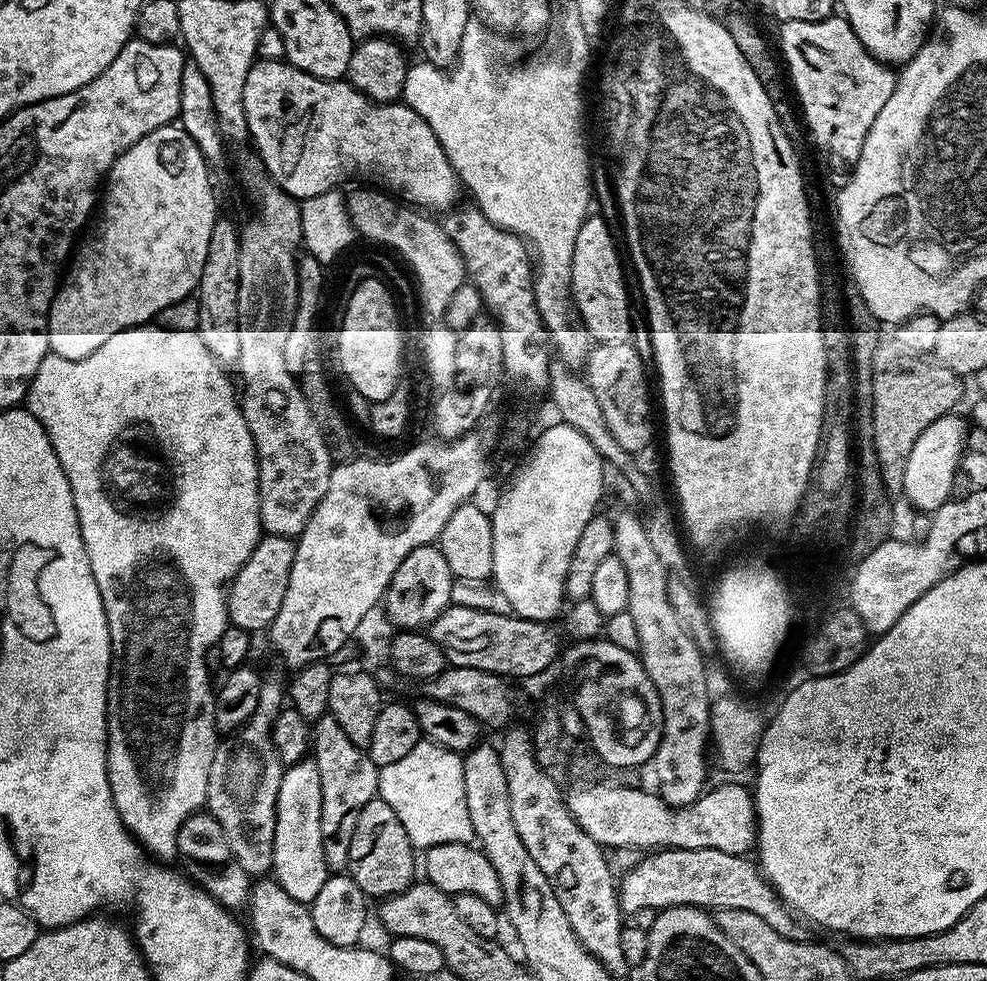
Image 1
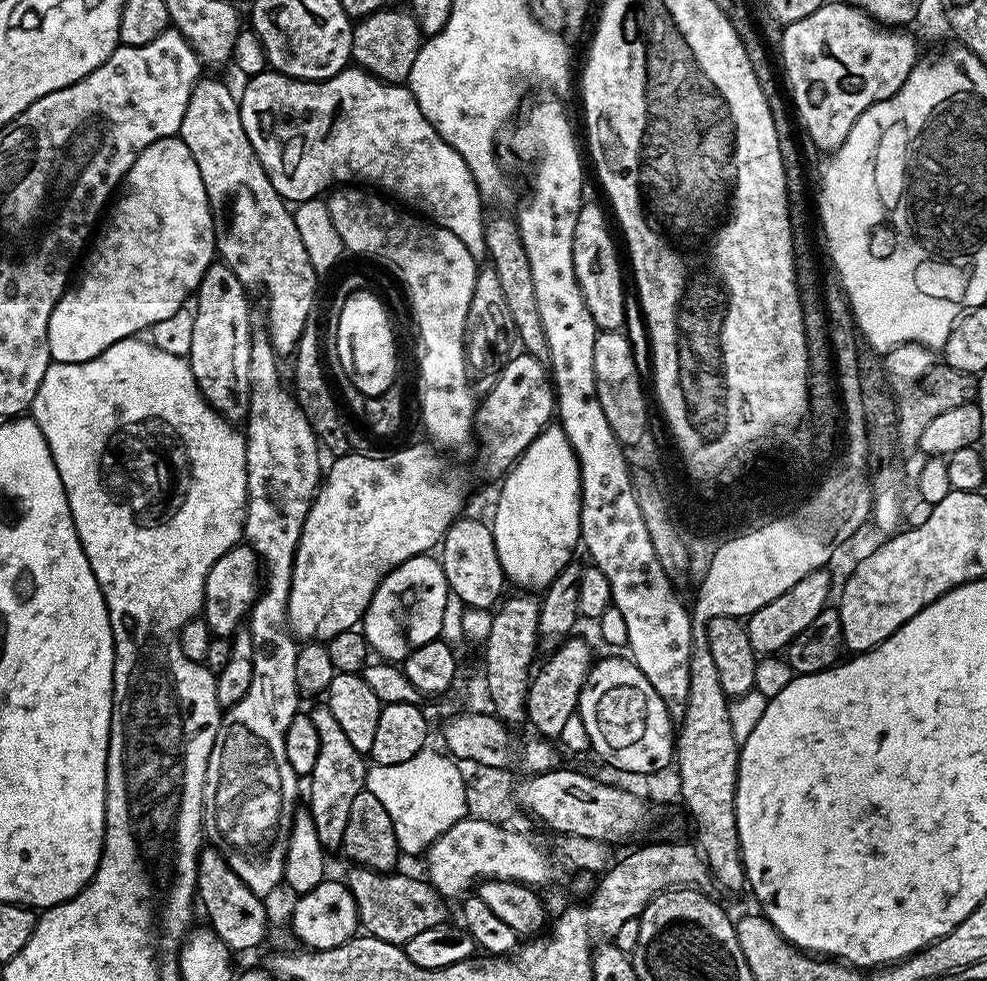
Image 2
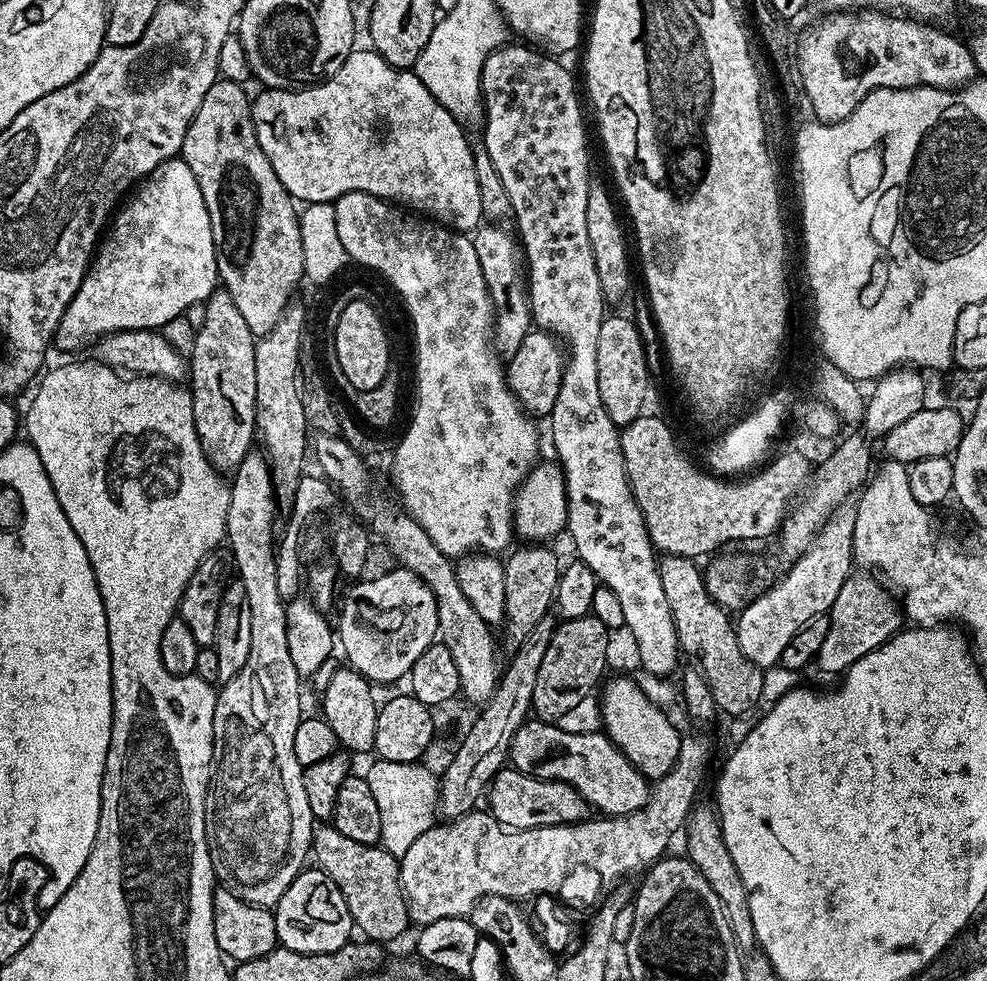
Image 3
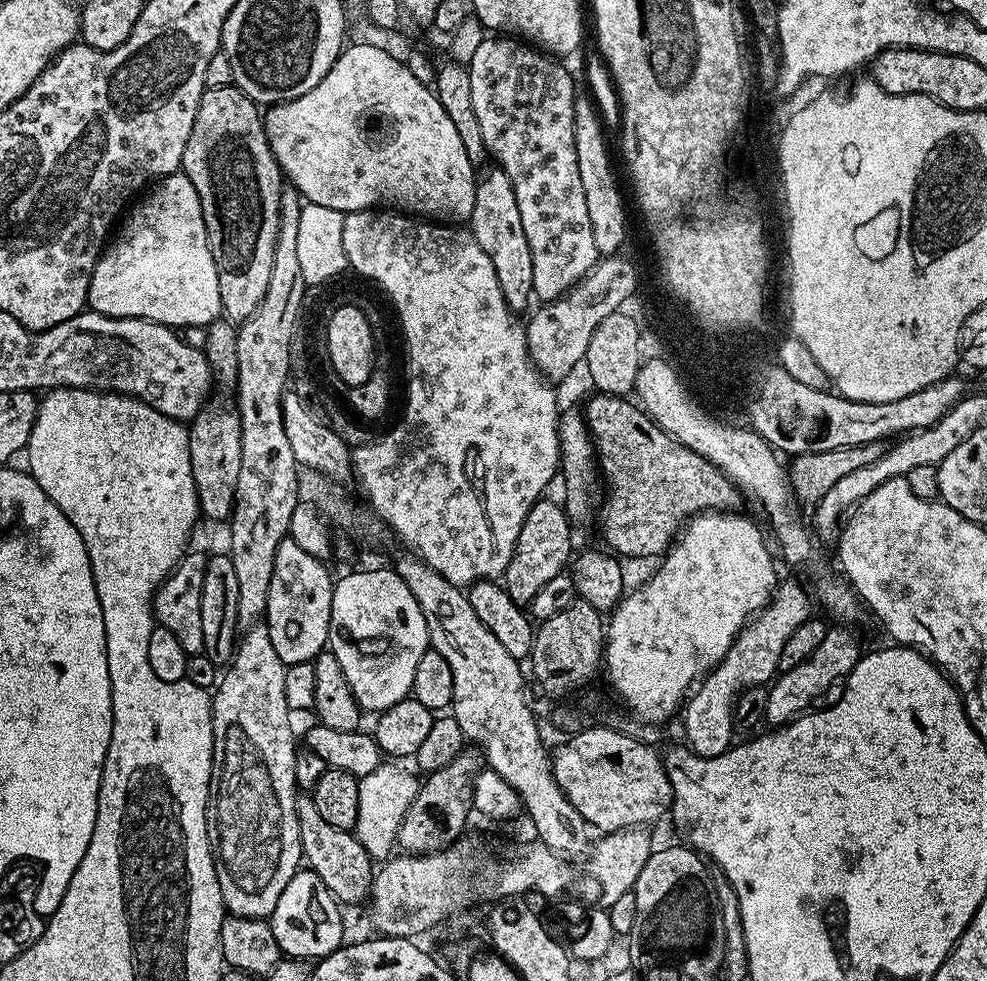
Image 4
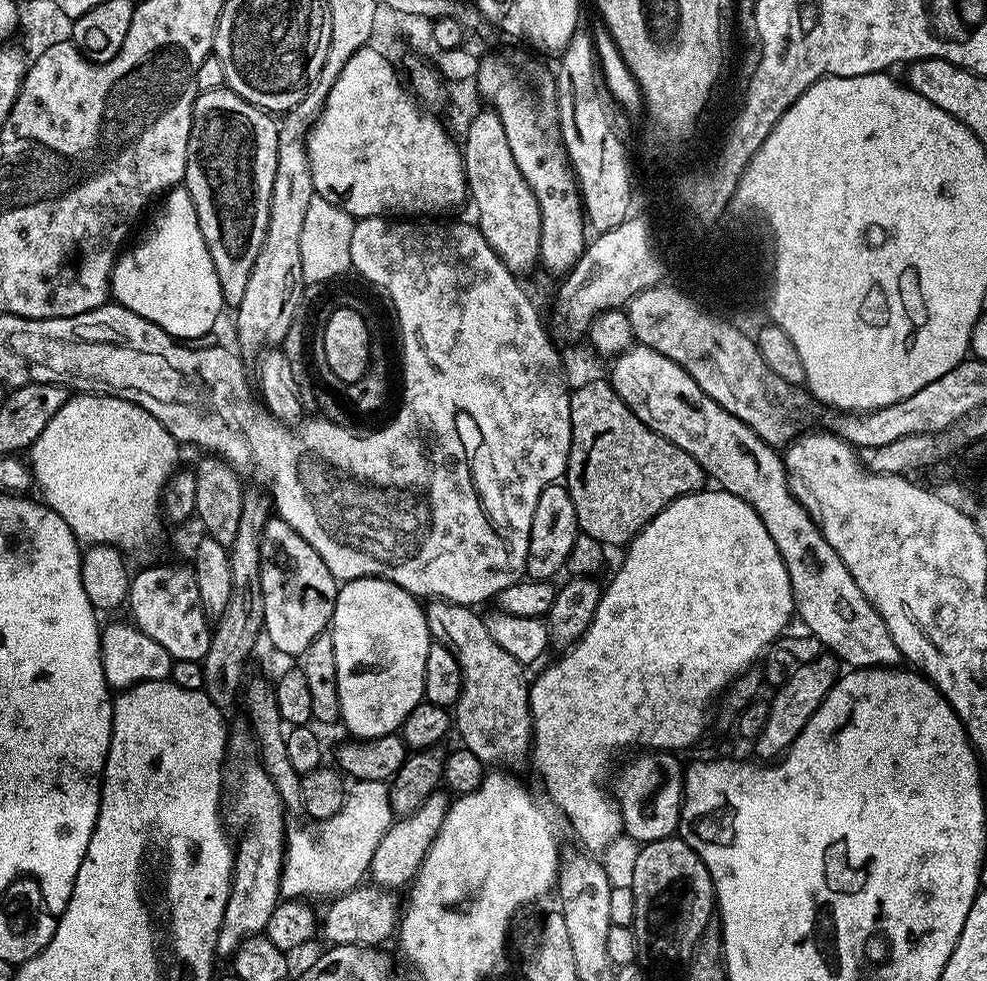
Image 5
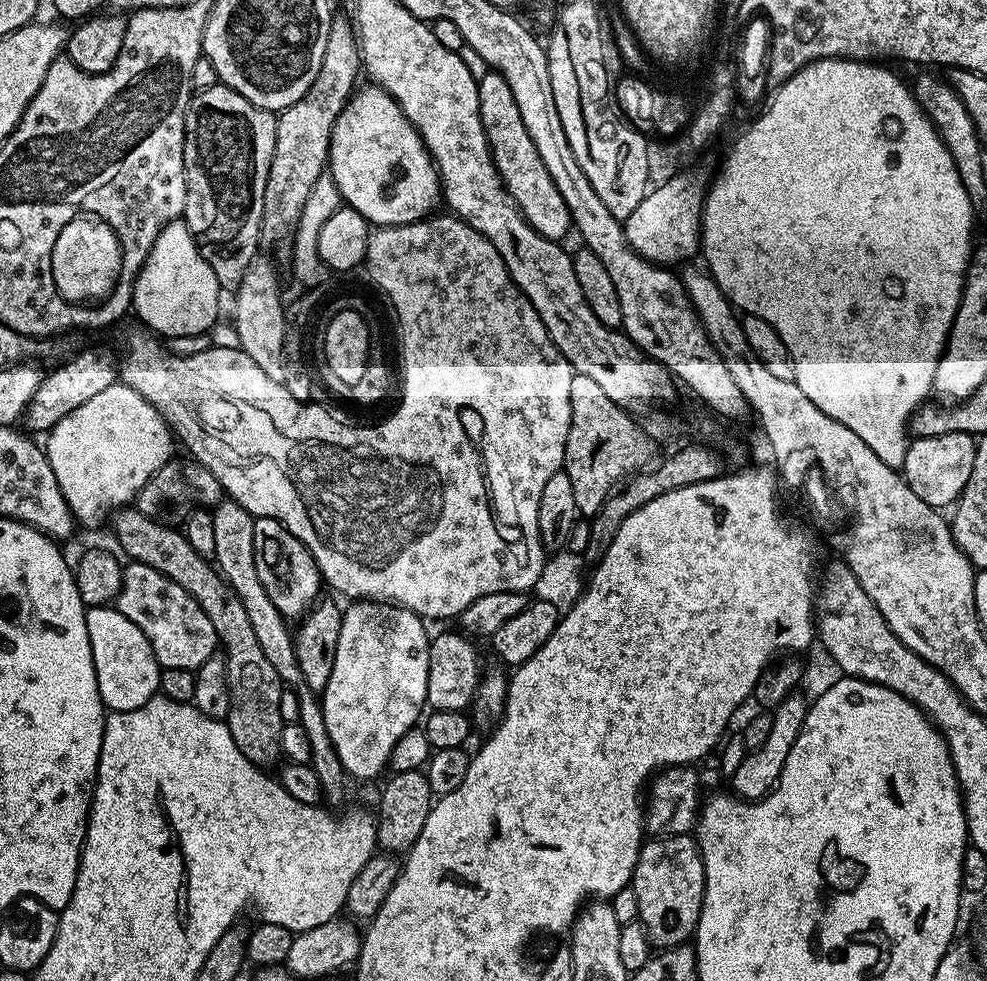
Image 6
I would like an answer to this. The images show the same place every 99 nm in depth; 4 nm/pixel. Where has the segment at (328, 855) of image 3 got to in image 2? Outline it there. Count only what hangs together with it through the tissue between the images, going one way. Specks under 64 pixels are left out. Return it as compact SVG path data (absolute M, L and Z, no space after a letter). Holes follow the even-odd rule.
M359 866L349 869L346 883L356 903L359 927L367 935L403 946L416 934L443 925L449 919L445 897L427 879L415 880L412 876L396 876L395 871L376 872Z

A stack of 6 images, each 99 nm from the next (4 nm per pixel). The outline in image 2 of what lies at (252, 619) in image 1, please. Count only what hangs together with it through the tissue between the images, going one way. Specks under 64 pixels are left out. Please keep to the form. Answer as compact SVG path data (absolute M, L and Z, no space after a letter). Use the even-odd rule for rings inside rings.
M248 543L235 544L226 554L222 554L222 558L218 558L218 562L214 562L214 566L209 570L204 587L202 619L208 624L211 635L216 638L231 637L251 613L252 604L255 603L261 587L260 557Z

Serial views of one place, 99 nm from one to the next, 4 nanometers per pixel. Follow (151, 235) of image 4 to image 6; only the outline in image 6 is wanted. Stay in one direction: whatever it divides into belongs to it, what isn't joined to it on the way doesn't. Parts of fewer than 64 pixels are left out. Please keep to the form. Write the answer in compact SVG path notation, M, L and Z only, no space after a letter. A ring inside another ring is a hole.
M183 219L170 221L158 234L146 262L132 282L134 312L161 337L196 336L215 322L220 312L220 295L218 278L214 278L214 270L210 270L206 258L202 258L188 225Z

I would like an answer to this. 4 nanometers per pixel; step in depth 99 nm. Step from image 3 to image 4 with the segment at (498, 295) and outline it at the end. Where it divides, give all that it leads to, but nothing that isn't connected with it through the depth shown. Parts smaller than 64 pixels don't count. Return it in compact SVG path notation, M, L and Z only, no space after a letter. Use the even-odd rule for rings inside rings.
M498 166L479 177L474 198L474 210L470 221L472 237L486 250L486 258L498 274L498 286L506 298L509 309L520 314L533 299L534 266L530 258L530 246L526 242L526 230L522 230L522 217L518 215L518 198L514 198L514 186L510 178Z

